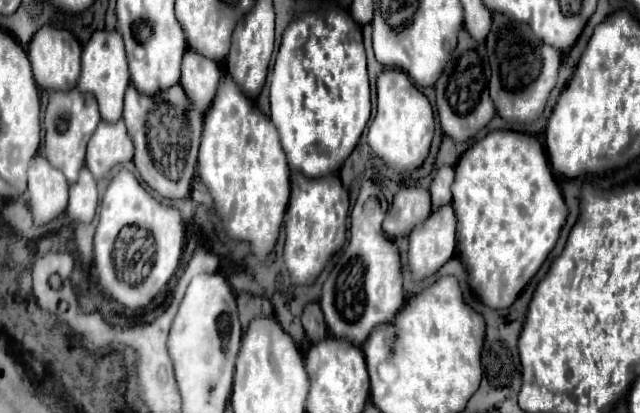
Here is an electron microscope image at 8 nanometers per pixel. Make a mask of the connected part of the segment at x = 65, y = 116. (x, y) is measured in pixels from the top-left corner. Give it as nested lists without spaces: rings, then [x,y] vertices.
[[[78,89],[50,93],[50,103],[46,107],[46,117],[44,117],[44,127],[46,127],[44,157],[50,161],[52,167],[60,169],[66,175],[70,185],[76,183],[78,171],[84,165],[86,143],[90,141],[98,123],[100,123],[100,113],[96,99],[92,95],[84,95]]]

